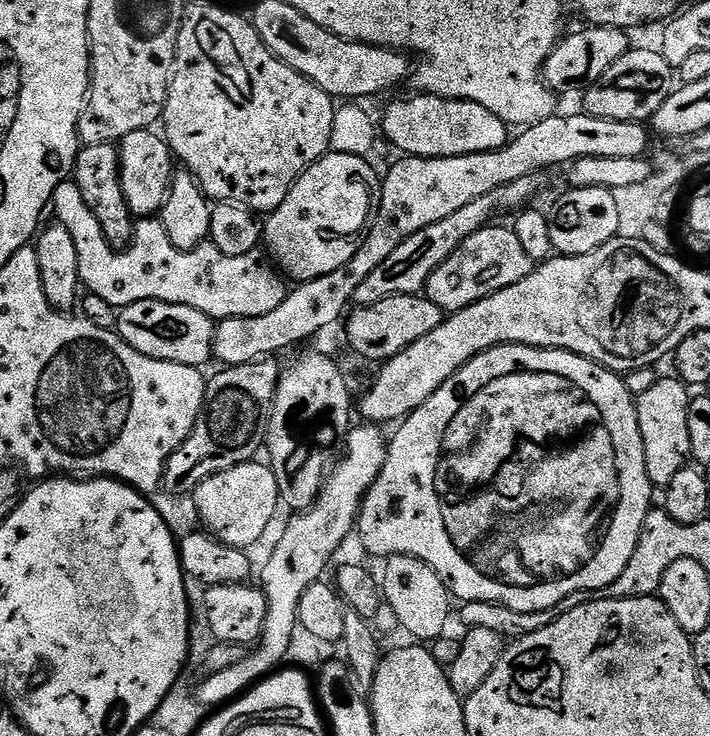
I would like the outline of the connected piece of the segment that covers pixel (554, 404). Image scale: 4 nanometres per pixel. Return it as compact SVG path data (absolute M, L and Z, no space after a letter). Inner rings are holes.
M525 344L494 346L470 358L470 362L466 362L466 366L462 366L462 370L454 373L449 380L442 382L442 386L438 386L438 390L434 390L434 394L430 394L430 398L426 398L418 410L405 416L396 430L390 436L386 462L360 503L358 536L360 532L360 540L372 556L413 556L426 562L426 566L430 566L430 570L442 578L449 593L464 604L490 602L519 612L537 612L558 606L562 598L575 592L598 594L610 586L610 582L615 582L622 575L622 570L626 570L630 557L638 547L646 514L654 508L654 489L646 470L646 449L642 443L642 430L638 426L636 397L626 390L621 373L611 372L609 368L570 350L535 348ZM531 448L532 473L524 476L524 452Z

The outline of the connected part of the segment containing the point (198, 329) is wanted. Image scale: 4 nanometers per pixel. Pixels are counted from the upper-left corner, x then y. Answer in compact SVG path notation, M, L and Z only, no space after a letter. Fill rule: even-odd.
M157 300L134 302L119 309L115 331L138 354L158 358L166 362L178 362L182 366L203 369L207 360L213 359L212 339L216 337L216 324L212 317L194 310L194 306L167 304Z

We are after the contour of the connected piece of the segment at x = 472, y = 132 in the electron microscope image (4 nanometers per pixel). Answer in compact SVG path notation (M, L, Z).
M416 94L409 100L396 100L384 112L382 136L389 140L405 157L458 158L466 154L486 154L506 146L510 126L486 106L469 100L447 100L431 94Z

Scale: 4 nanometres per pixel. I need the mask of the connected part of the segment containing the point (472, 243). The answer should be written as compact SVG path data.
M508 226L496 227L480 228L474 234L470 234L470 238L466 238L466 242L462 242L462 246L458 246L458 250L454 250L454 254L450 254L450 258L446 258L446 262L442 262L442 266L438 266L434 274L430 274L426 295L430 302L434 302L434 306L438 306L446 314L460 312L466 306L492 296L498 290L506 290L506 286L514 286L514 282L522 282L522 278L532 273L534 261L518 243L518 234L514 234Z

